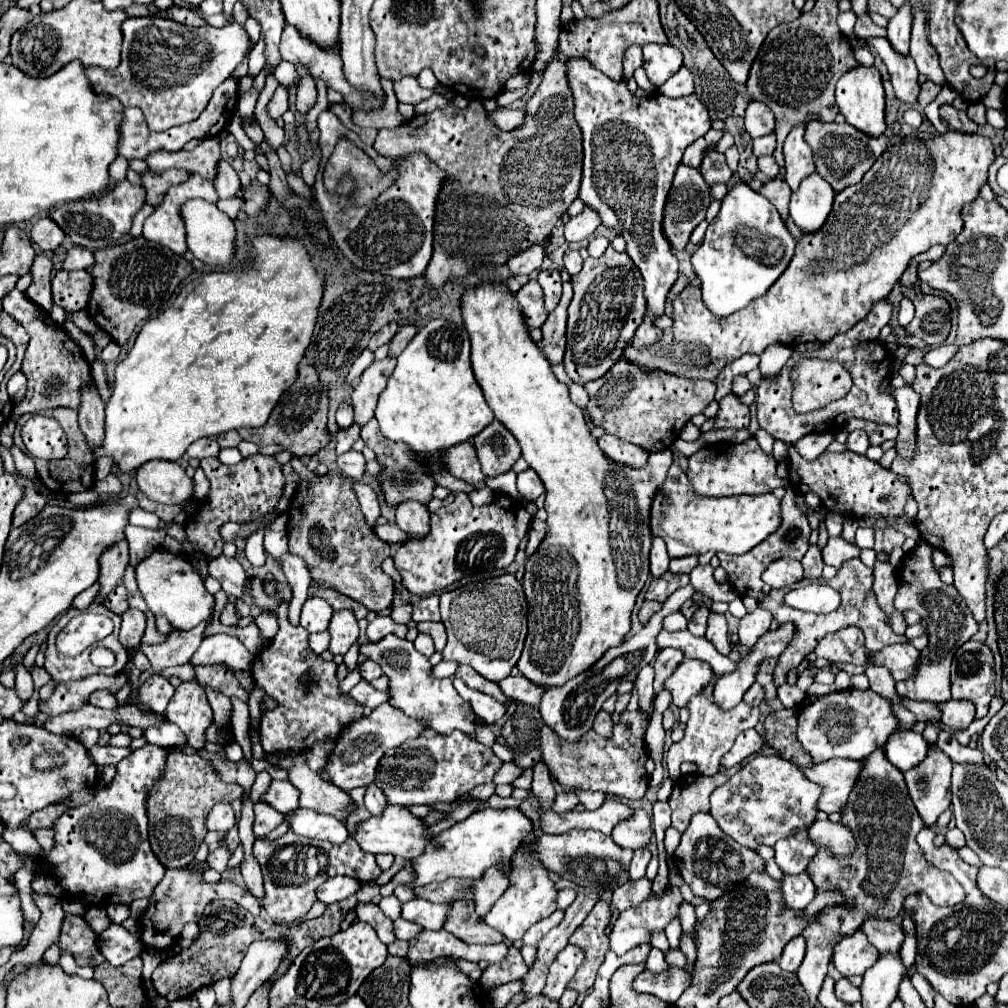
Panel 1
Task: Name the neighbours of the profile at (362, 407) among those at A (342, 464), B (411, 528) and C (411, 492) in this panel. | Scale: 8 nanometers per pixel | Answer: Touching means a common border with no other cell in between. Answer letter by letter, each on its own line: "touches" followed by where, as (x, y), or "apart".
A: apart
B: apart
C: touches (367, 422)

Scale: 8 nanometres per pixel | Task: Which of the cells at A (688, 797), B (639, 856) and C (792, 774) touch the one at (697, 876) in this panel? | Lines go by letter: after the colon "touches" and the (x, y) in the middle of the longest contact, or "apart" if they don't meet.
A: touches (692, 816)
B: apart
C: touches (728, 834)

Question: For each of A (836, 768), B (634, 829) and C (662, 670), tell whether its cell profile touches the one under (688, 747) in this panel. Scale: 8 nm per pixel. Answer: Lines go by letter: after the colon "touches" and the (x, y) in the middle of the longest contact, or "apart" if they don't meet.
A: apart
B: apart
C: apart

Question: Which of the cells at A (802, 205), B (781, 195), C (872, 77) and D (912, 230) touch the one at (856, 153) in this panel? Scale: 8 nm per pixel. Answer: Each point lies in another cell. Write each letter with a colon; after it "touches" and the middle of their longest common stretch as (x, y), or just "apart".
A: touches (826, 182)
B: apart
C: touches (862, 131)
D: touches (864, 173)

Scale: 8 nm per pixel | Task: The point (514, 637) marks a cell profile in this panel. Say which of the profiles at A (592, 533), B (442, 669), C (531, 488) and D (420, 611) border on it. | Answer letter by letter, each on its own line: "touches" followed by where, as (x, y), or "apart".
A: touches (527, 621)
B: touches (451, 661)
C: apart
D: touches (439, 608)

